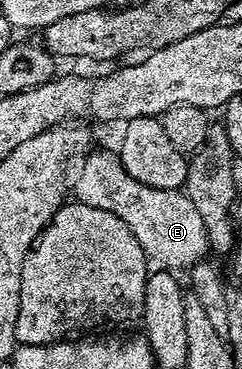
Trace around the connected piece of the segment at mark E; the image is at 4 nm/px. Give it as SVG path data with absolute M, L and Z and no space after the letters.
M95 151L83 158L82 175L72 183L72 193L77 202L114 213L138 238L149 260L163 268L172 271L190 269L207 256L205 253L210 248L206 227L187 192L143 185L126 172L117 152Z

